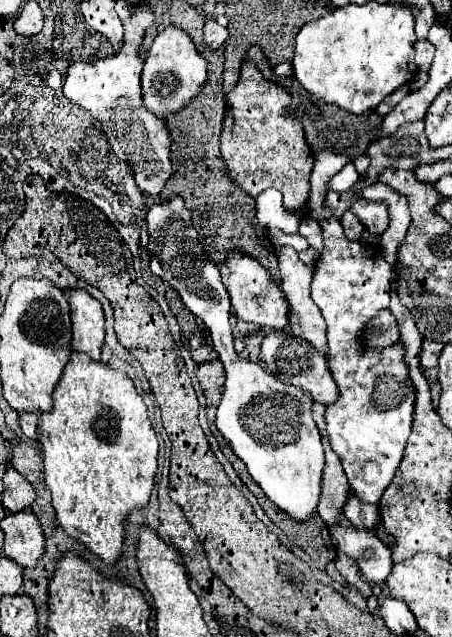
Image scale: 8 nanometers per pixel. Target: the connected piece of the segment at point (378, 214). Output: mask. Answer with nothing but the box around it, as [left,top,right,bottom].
[351,199,389,235]

